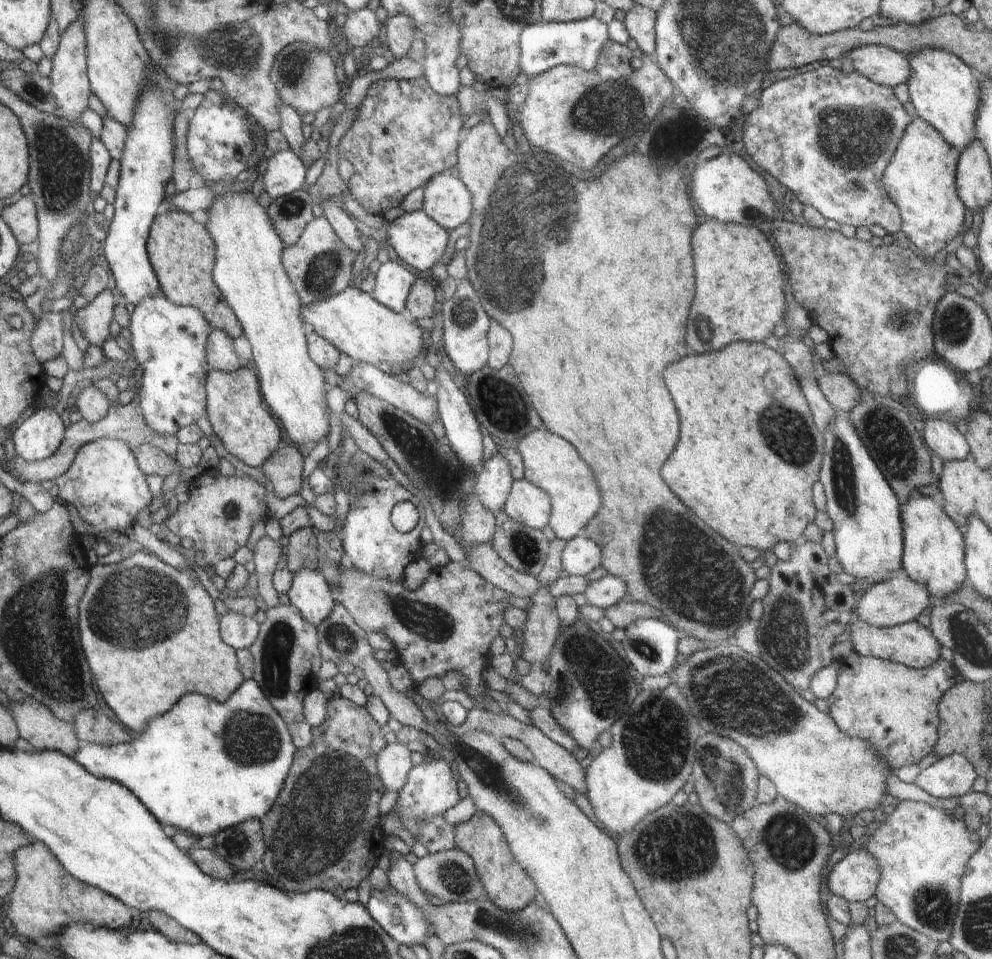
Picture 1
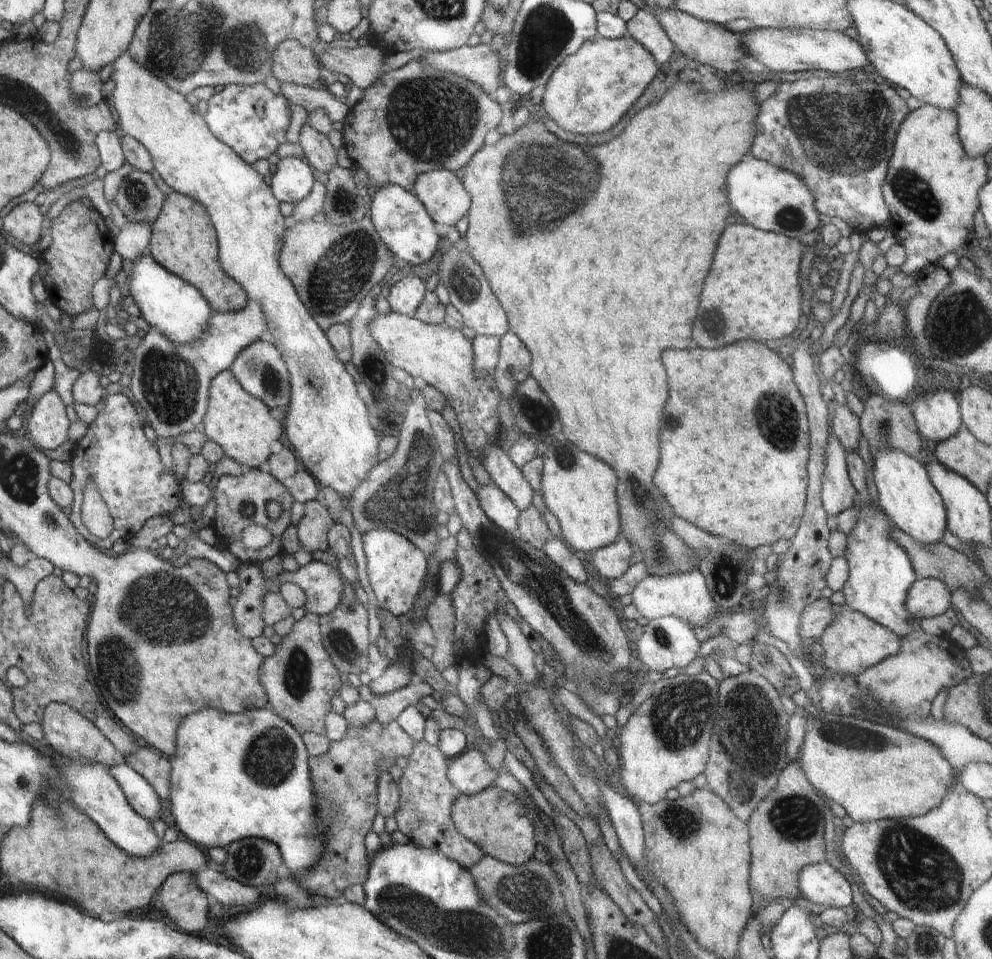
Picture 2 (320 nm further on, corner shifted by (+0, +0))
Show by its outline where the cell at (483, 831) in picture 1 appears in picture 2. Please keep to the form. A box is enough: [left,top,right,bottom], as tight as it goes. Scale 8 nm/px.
[451,786,538,865]

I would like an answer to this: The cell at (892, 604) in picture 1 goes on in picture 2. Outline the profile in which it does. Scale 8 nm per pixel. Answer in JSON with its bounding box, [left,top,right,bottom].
[906,577,951,622]

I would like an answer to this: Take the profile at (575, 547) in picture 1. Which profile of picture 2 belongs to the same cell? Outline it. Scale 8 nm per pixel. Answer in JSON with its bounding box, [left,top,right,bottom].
[587,537,635,582]

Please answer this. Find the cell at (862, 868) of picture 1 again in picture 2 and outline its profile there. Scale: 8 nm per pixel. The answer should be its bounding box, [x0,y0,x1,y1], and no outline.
[797,861,853,909]

